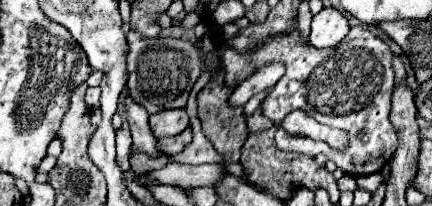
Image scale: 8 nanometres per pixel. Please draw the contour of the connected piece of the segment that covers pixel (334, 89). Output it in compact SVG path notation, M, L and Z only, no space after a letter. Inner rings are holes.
M351 28L349 36L337 46L319 50L313 46L307 46L303 38L299 36L299 30L291 30L285 36L273 36L267 40L265 46L257 48L255 52L241 56L233 48L227 48L223 52L223 64L225 64L225 82L227 84L239 84L243 78L253 74L257 68L269 64L269 62L285 62L287 72L285 76L275 84L273 92L263 100L263 114L275 122L277 132L275 140L277 146L285 152L297 152L307 156L325 154L329 160L337 164L345 174L349 176L369 176L379 172L395 154L399 140L393 124L389 122L389 110L391 110L391 90L395 84L395 74L391 68L391 50L389 46L377 38L367 28ZM303 110L309 116L313 116L317 122L327 126L337 126L347 132L349 146L345 150L333 150L325 142L309 142L305 138L293 138L285 134L281 126L283 118L293 112Z

